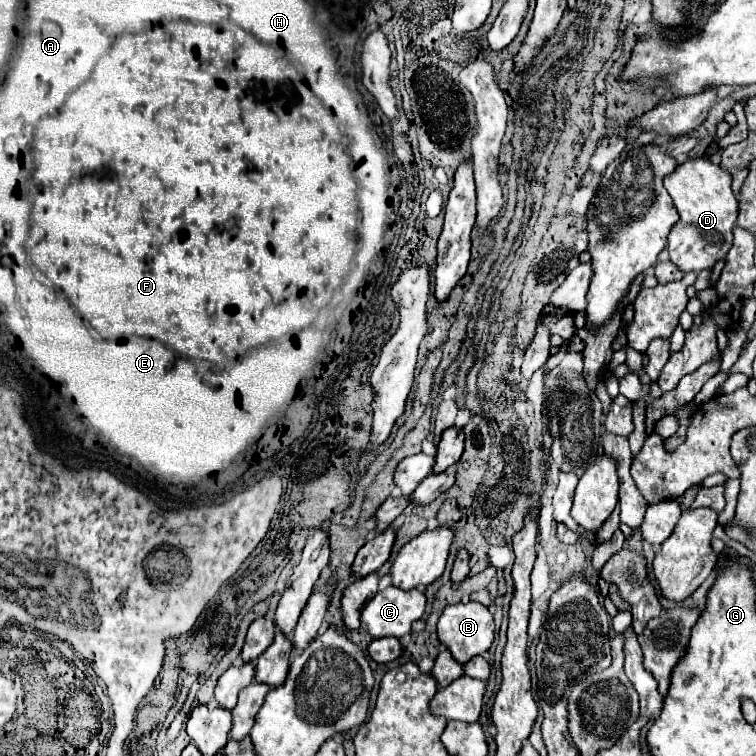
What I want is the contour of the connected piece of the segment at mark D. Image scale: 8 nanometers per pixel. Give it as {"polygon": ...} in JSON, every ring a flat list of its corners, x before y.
{"polygon":[[706,156,690,158,684,164,678,164,676,170,664,178,664,186,680,214,680,222,676,222,668,234,668,250,670,260,682,272,712,268,718,260,726,258,732,248,732,228,738,218,738,200,730,184,730,174]]}

